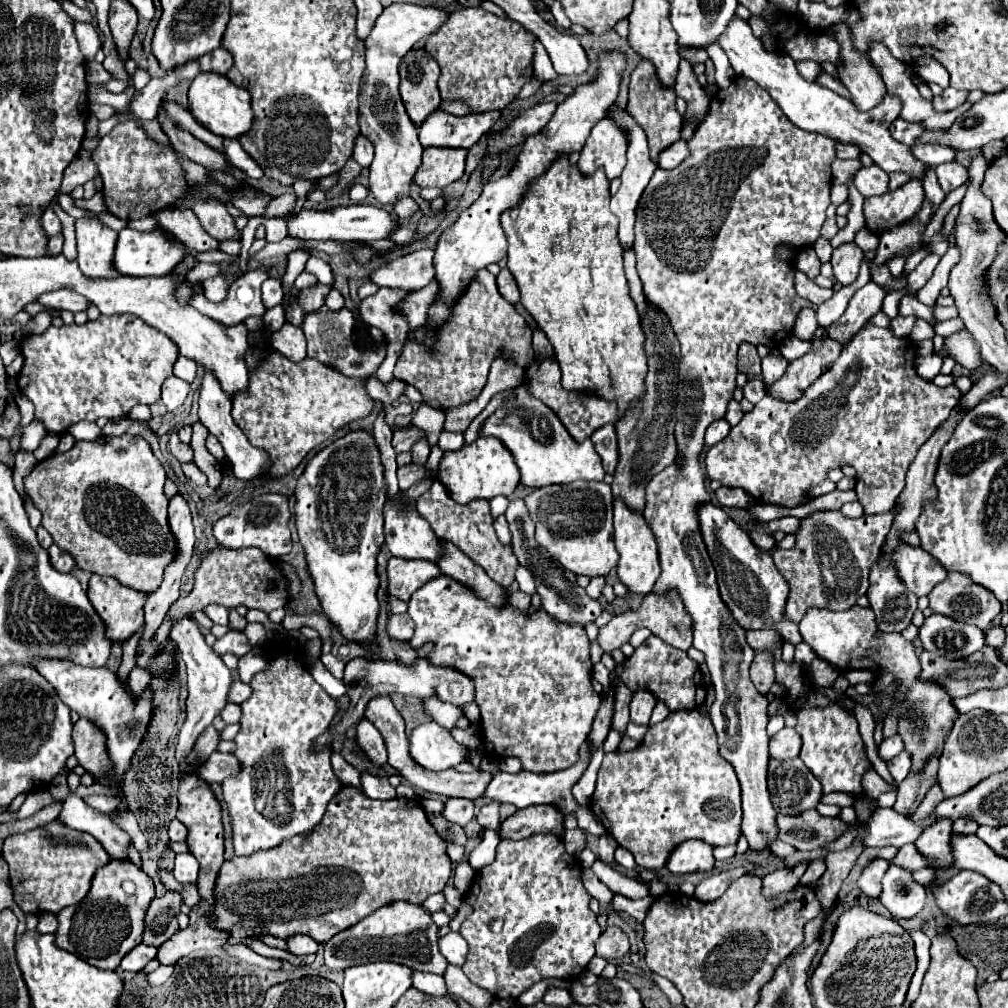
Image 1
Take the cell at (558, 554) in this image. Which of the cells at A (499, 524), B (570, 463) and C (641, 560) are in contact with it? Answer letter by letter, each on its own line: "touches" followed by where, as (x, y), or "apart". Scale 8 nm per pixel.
A: apart
B: touches (568, 483)
C: touches (612, 534)

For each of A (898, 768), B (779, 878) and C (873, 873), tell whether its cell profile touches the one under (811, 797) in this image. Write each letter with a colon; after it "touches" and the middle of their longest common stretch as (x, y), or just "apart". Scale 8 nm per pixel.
A: apart
B: apart
C: apart

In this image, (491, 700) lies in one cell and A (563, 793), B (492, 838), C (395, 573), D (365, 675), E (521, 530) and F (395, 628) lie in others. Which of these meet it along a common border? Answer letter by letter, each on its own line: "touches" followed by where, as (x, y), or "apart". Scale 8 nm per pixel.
A: touches (560, 769)
B: apart
C: touches (422, 585)
D: touches (457, 671)
E: touches (561, 621)
F: touches (413, 623)

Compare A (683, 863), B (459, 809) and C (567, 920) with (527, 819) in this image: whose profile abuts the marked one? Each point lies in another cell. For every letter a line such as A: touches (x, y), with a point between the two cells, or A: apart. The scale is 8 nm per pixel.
A: apart
B: apart
C: touches (532, 835)

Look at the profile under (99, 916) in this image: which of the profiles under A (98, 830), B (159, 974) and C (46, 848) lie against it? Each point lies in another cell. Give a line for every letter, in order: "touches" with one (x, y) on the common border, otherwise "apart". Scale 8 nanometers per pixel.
A: touches (118, 857)
B: apart
C: touches (89, 887)

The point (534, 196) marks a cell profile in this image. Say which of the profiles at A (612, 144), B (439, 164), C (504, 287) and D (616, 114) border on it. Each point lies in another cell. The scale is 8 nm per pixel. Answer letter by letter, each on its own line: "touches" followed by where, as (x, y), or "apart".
A: touches (593, 173)
B: apart
C: touches (516, 283)
D: touches (617, 224)

